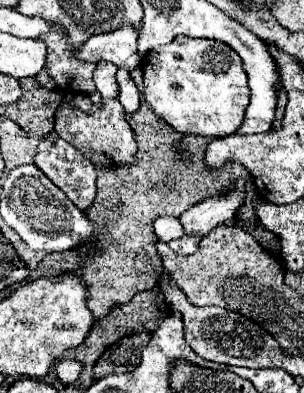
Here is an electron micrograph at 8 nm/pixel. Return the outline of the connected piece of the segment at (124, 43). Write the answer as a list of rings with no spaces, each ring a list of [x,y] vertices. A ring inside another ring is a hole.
[[[122,26],[118,30],[90,36],[82,46],[74,50],[74,56],[80,62],[98,64],[100,60],[114,62],[118,68],[134,72],[140,66],[140,56],[136,52],[138,28]]]

